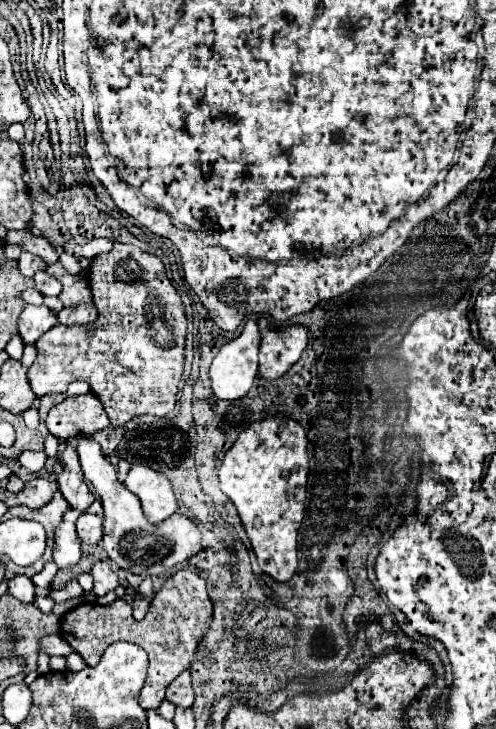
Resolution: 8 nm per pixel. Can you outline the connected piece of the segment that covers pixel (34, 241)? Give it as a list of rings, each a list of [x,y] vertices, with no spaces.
[[[9,230],[7,236],[5,236],[5,242],[7,244],[17,244],[27,252],[39,254],[45,260],[45,264],[55,264],[59,260],[57,252],[53,250],[53,246],[49,246],[49,242],[45,238],[35,236],[27,230]]]

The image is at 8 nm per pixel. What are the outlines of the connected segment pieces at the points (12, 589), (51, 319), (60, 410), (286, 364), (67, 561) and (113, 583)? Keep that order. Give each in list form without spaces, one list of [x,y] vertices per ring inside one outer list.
[[[15,576],[7,582],[7,592],[11,596],[15,596],[17,600],[21,602],[33,602],[35,598],[35,592],[33,592],[33,582],[27,578],[27,576]]]
[[[27,304],[27,308],[17,318],[17,328],[23,344],[35,344],[37,338],[43,336],[47,330],[51,330],[55,324],[57,316],[45,304],[41,306]]]
[[[93,392],[83,396],[71,396],[61,404],[53,406],[47,416],[47,428],[59,438],[73,438],[81,430],[87,436],[109,426],[109,418],[103,404],[93,396]]]
[[[259,318],[261,348],[259,348],[259,376],[265,380],[281,378],[307,348],[309,332],[303,326],[289,326],[273,330],[267,318]]]
[[[63,520],[55,528],[55,548],[53,548],[53,560],[59,568],[67,568],[79,562],[81,548],[79,538],[75,532],[75,524],[69,520]]]
[[[97,562],[91,570],[91,576],[93,576],[93,592],[97,596],[105,596],[109,590],[115,590],[119,586],[117,574],[105,562]]]

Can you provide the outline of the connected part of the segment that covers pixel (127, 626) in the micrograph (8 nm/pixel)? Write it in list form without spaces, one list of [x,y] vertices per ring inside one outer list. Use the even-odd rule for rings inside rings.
[[[179,570],[167,578],[161,590],[151,600],[151,606],[143,620],[133,620],[129,602],[117,598],[113,604],[101,606],[97,602],[85,602],[61,616],[61,636],[89,666],[97,666],[105,648],[119,640],[135,642],[149,656],[149,668],[145,686],[139,694],[139,704],[145,710],[157,710],[165,700],[167,686],[191,666],[199,640],[205,636],[213,616],[213,606],[207,596],[205,580],[187,570]]]

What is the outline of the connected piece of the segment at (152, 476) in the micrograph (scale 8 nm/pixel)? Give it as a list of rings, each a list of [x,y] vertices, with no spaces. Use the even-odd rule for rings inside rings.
[[[135,464],[131,466],[125,482],[123,482],[139,500],[145,512],[145,518],[151,524],[159,524],[171,514],[177,512],[177,500],[171,490],[169,480],[147,466]]]

